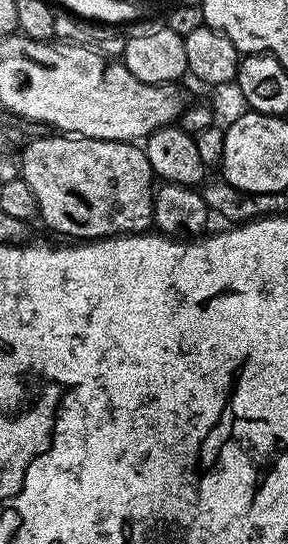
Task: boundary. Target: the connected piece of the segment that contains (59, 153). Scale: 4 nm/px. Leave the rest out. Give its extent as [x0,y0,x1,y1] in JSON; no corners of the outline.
[20,135,154,239]

